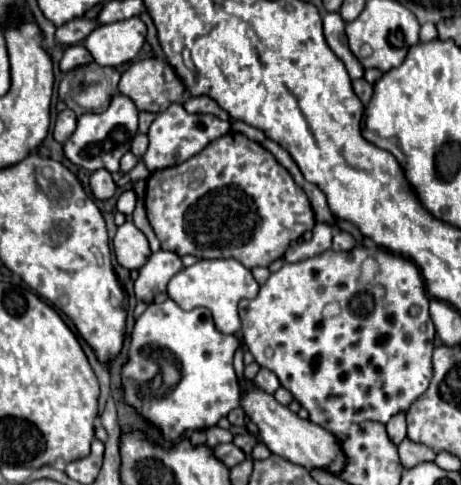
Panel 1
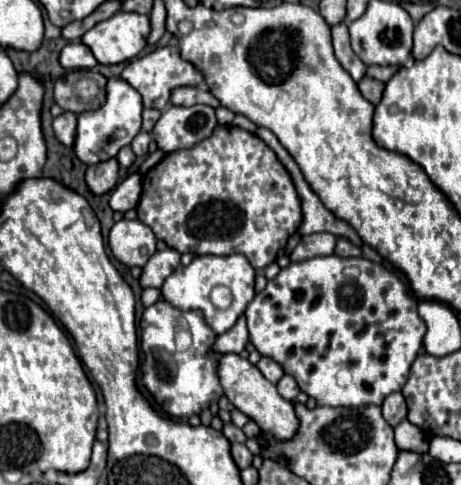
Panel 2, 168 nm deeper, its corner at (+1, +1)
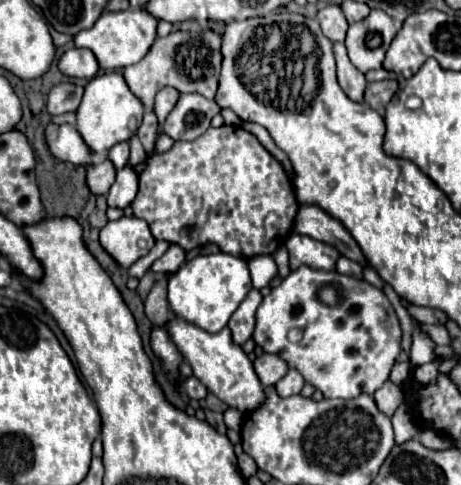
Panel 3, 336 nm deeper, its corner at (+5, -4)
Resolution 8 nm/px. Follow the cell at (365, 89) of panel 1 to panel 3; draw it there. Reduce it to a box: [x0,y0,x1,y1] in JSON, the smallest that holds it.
[364,80,398,114]

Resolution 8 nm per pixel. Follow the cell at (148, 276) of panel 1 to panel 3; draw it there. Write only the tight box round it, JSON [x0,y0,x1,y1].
[152,244,186,274]

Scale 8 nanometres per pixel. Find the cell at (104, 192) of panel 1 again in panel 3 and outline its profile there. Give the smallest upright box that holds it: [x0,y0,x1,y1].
[86,158,116,194]

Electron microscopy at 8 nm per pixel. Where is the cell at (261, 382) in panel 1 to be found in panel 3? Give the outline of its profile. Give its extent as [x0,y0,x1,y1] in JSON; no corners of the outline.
[254,352,288,386]

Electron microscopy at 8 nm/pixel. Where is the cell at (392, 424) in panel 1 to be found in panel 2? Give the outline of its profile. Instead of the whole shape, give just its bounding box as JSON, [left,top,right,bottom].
[382,393,406,427]

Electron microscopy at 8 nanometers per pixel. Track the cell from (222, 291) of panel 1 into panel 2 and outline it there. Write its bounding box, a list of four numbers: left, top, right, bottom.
[162,255,254,335]

